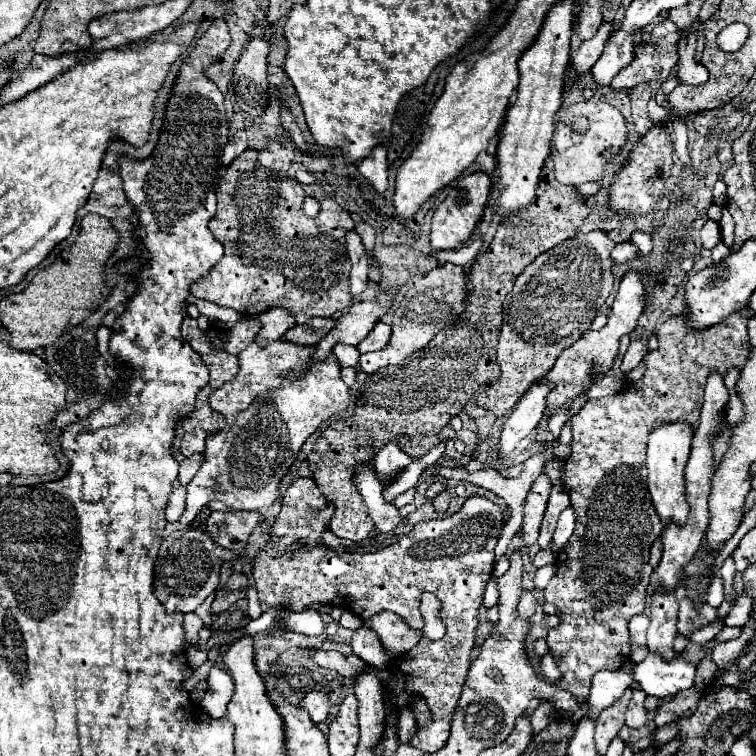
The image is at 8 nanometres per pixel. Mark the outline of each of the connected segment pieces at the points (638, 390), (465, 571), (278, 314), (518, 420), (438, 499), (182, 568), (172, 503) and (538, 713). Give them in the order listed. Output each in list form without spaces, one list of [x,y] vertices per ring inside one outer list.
[[[748,308],[740,310],[740,312],[734,312],[730,314],[724,322],[720,322],[718,326],[712,326],[712,328],[706,328],[702,332],[692,332],[686,324],[684,324],[684,318],[678,316],[678,318],[670,318],[666,320],[656,338],[658,338],[658,350],[654,352],[648,352],[646,354],[646,374],[642,380],[638,382],[632,382],[628,384],[628,388],[620,394],[614,394],[614,396],[606,396],[606,398],[600,398],[600,400],[588,400],[584,404],[584,408],[572,416],[572,452],[570,456],[564,460],[564,468],[566,468],[566,474],[564,474],[564,490],[566,494],[570,496],[570,502],[572,502],[572,508],[576,510],[576,530],[570,538],[570,542],[558,552],[556,556],[556,566],[558,566],[558,572],[556,576],[548,582],[548,586],[544,588],[544,596],[546,596],[546,602],[552,602],[560,608],[560,626],[552,628],[548,632],[548,646],[550,646],[550,652],[562,672],[562,680],[554,682],[554,686],[558,688],[564,688],[568,692],[572,692],[578,700],[586,700],[588,692],[590,692],[590,680],[596,672],[600,670],[618,670],[622,668],[622,664],[626,664],[630,660],[630,646],[628,646],[628,640],[630,640],[630,632],[628,632],[628,620],[634,616],[634,614],[642,614],[644,608],[646,608],[646,592],[648,592],[648,584],[650,584],[650,574],[652,574],[652,566],[648,566],[648,554],[650,554],[650,546],[652,542],[662,534],[662,520],[658,520],[658,514],[654,512],[654,504],[650,500],[650,494],[648,494],[648,488],[646,488],[646,442],[648,442],[648,436],[650,432],[664,424],[664,422],[688,422],[688,424],[694,424],[694,428],[698,426],[698,420],[700,420],[700,408],[702,408],[702,400],[704,400],[704,386],[706,386],[706,380],[708,380],[708,374],[710,372],[720,372],[724,374],[730,366],[734,368],[742,368],[746,364],[746,358],[750,354],[750,342],[748,342],[748,328],[746,328],[746,322],[750,318],[750,312]]]
[[[298,478],[292,482],[286,496],[282,498],[280,516],[272,524],[272,540],[268,542],[268,548],[258,554],[258,558],[254,562],[254,572],[252,572],[254,580],[256,580],[256,590],[258,590],[258,598],[262,604],[262,612],[266,612],[268,608],[272,608],[276,604],[282,604],[284,600],[296,612],[302,612],[310,602],[324,602],[324,604],[340,606],[340,608],[356,614],[360,620],[368,620],[382,610],[390,610],[390,612],[396,612],[402,620],[406,620],[414,630],[422,630],[424,618],[418,610],[420,600],[422,600],[424,592],[432,592],[442,602],[440,618],[446,624],[444,638],[436,640],[436,642],[422,638],[422,642],[418,642],[416,648],[412,648],[410,652],[406,652],[400,658],[400,664],[402,664],[400,671],[390,672],[392,674],[402,672],[402,676],[406,676],[406,680],[410,680],[410,688],[418,688],[418,692],[422,692],[426,706],[432,712],[432,722],[428,722],[426,728],[416,728],[416,734],[412,736],[410,744],[414,748],[422,750],[424,754],[434,754],[448,740],[452,712],[454,712],[454,706],[458,704],[462,686],[466,682],[466,672],[470,668],[470,652],[475,645],[478,608],[482,604],[482,594],[486,590],[488,578],[492,576],[494,546],[496,546],[502,526],[504,526],[504,510],[484,496],[470,496],[456,514],[446,516],[446,518],[438,518],[438,520],[420,522],[412,528],[412,532],[408,536],[404,536],[400,542],[396,542],[388,548],[382,548],[382,550],[376,550],[370,554],[356,554],[356,552],[338,554],[332,550],[324,552],[326,546],[320,542],[320,536],[334,512],[334,508],[328,506],[327,500],[324,496],[321,498],[321,494],[322,492],[314,484],[312,478]]]
[[[270,308],[270,312],[264,312],[260,318],[262,318],[262,330],[256,336],[258,344],[270,344],[274,340],[280,340],[286,330],[290,330],[292,326],[298,326],[294,316],[290,316],[290,312],[282,310],[282,308],[274,308],[274,310]]]
[[[536,380],[526,390],[526,394],[514,406],[510,418],[504,424],[504,430],[500,436],[500,446],[502,446],[500,458],[506,458],[506,454],[510,454],[514,450],[514,446],[538,426],[538,422],[544,418],[546,396],[552,390],[554,390],[554,384],[546,382],[546,380]]]
[[[440,492],[438,496],[432,498],[432,504],[434,504],[436,512],[446,514],[446,512],[448,512],[448,506],[450,506],[450,494],[448,494],[448,492]]]
[[[208,506],[203,507],[200,513],[199,526],[188,530],[176,530],[168,538],[162,540],[156,564],[154,564],[154,594],[164,604],[166,612],[194,612],[208,594],[212,594],[220,584],[220,568],[224,562],[238,558],[236,552],[230,552],[206,534],[206,522],[211,513]]]
[[[176,486],[168,498],[168,508],[166,508],[166,520],[168,522],[178,522],[182,512],[184,512],[184,500],[186,500],[186,488]]]
[[[541,703],[539,707],[530,716],[530,721],[535,734],[538,734],[554,719],[557,719],[558,714],[553,706],[549,703]]]

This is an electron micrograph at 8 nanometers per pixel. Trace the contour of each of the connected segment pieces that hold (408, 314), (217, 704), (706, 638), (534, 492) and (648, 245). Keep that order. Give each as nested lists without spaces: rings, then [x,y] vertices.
[[[446,264],[442,268],[434,268],[424,276],[412,276],[410,282],[414,282],[414,296],[412,298],[400,296],[400,300],[396,302],[398,306],[394,308],[394,326],[390,344],[380,352],[368,352],[360,356],[358,366],[364,374],[374,374],[378,368],[400,364],[404,358],[426,348],[428,342],[436,336],[436,332],[442,330],[446,324],[452,324],[466,308],[466,298],[470,290],[466,286],[466,272],[462,266]]]
[[[212,666],[210,676],[208,676],[208,690],[204,692],[200,706],[212,718],[222,718],[222,716],[226,716],[226,708],[228,708],[228,702],[232,700],[232,694],[234,694],[232,676],[226,670]]]
[[[714,622],[712,626],[706,626],[706,628],[702,628],[702,630],[698,630],[698,632],[694,632],[692,636],[690,636],[690,640],[694,642],[694,644],[698,644],[698,646],[704,646],[706,642],[710,642],[712,638],[716,638],[716,634],[722,630],[722,622]]]
[[[540,474],[534,480],[534,484],[526,496],[524,522],[522,522],[522,540],[526,546],[536,544],[536,540],[538,540],[538,530],[540,530],[540,522],[542,522],[542,516],[544,516],[544,510],[548,504],[550,488],[552,488],[550,478],[546,474]]]
[[[634,231],[631,240],[638,246],[641,256],[645,257],[652,251],[652,238],[650,234]]]

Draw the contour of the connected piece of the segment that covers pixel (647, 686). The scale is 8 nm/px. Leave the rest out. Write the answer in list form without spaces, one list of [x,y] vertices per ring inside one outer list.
[[[648,654],[644,662],[632,668],[632,680],[648,696],[666,698],[692,688],[696,664],[688,660],[662,660],[658,654]]]

